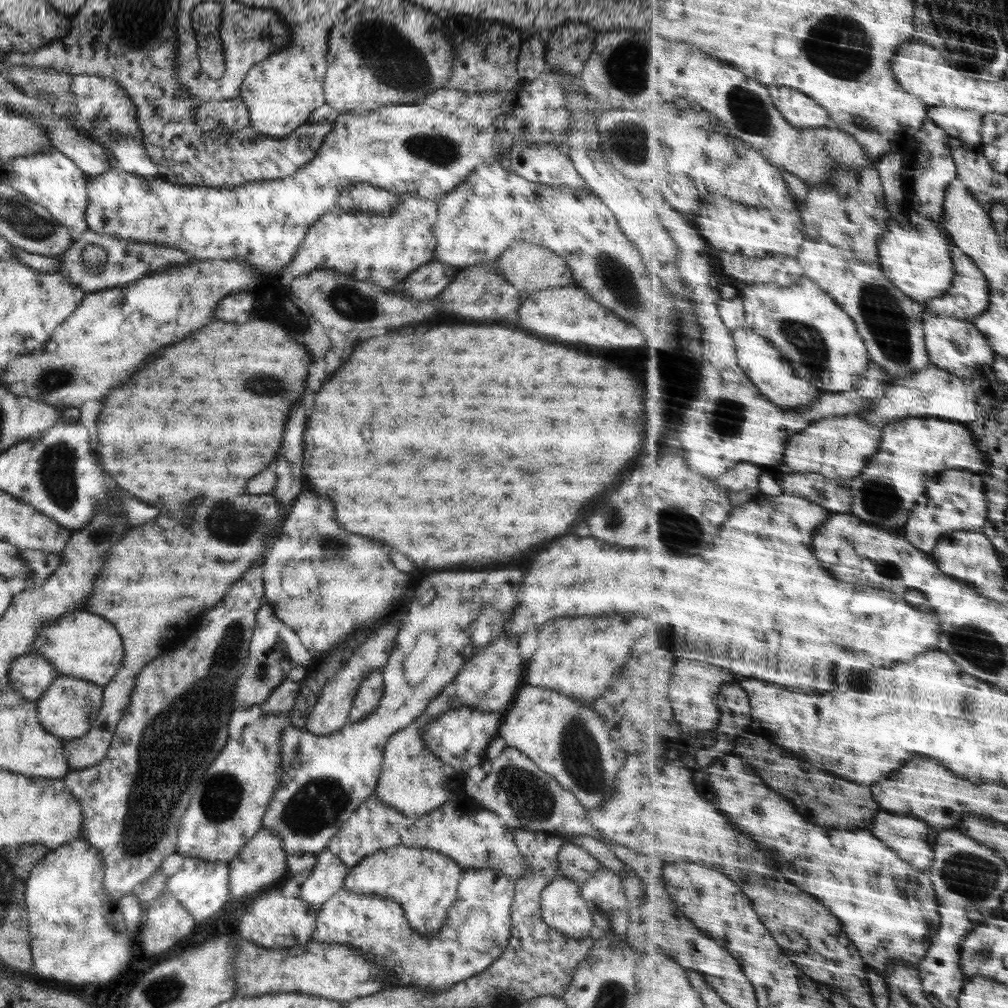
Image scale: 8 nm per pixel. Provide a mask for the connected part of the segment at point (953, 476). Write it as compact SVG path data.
M951 469L928 481L925 494L917 501L909 515L909 524L906 524L907 532L904 532L904 535L906 538L909 536L907 539L917 544L917 548L931 553L946 532L983 532L988 522L989 507L982 476L969 470Z

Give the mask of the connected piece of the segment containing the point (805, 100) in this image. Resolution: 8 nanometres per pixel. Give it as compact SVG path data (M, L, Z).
M770 85L769 89L776 107L792 125L819 128L830 122L829 111L808 94L788 86Z

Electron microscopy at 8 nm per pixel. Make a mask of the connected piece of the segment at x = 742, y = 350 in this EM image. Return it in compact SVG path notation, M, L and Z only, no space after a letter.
M736 328L733 330L733 338L736 342L739 366L770 401L784 409L802 411L801 408L808 409L809 404L821 397L821 391L804 378L798 377L782 352L779 352L779 349L775 348L776 345L772 341L769 342L767 337L749 328Z

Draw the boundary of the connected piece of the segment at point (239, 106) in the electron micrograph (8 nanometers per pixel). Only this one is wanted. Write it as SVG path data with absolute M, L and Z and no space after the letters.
M238 96L199 104L194 114L194 121L206 133L215 129L236 131L250 126L248 110Z

